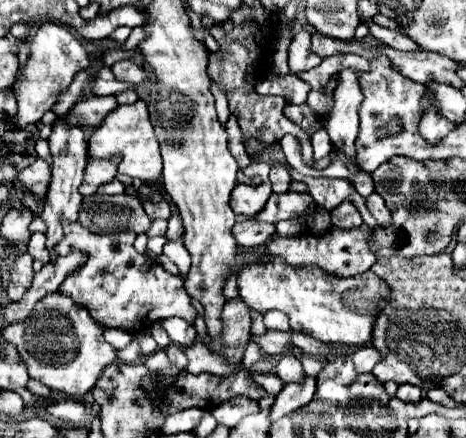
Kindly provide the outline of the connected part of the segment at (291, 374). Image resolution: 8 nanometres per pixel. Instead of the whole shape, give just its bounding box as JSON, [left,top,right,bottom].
[275,354,305,384]

